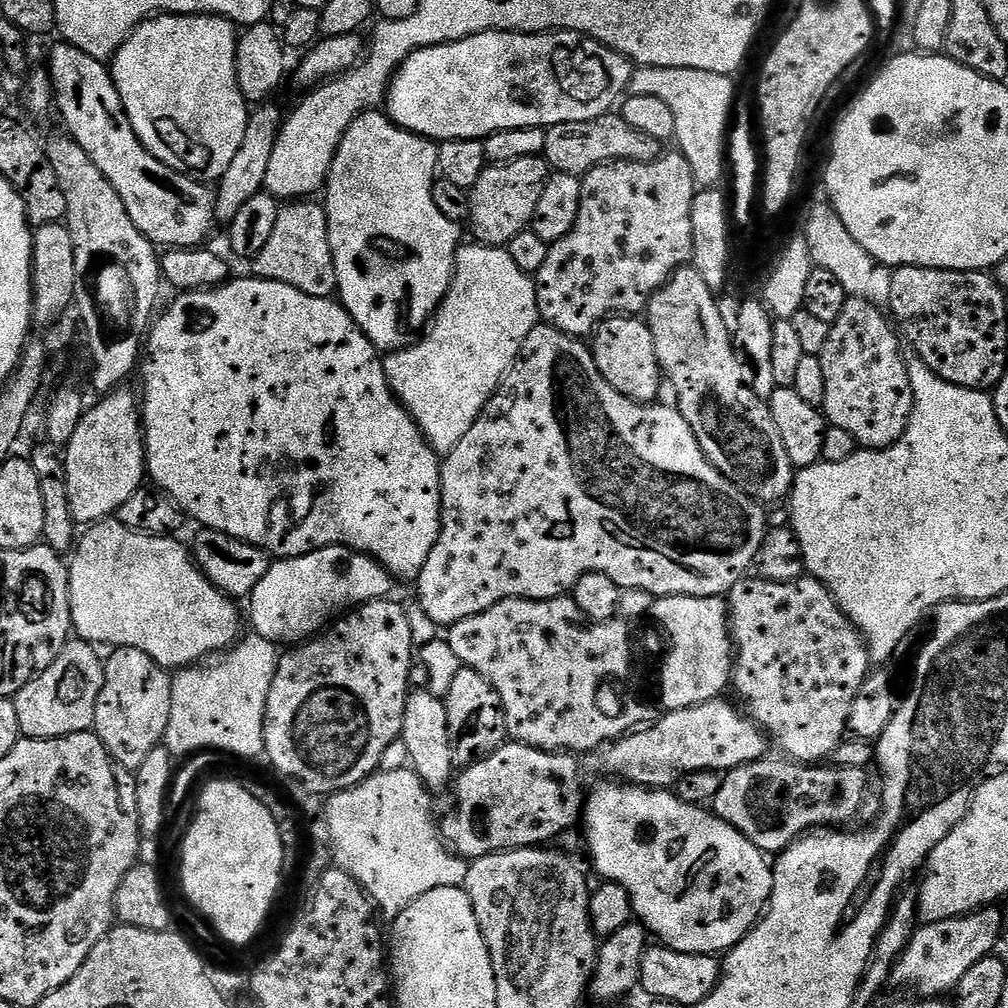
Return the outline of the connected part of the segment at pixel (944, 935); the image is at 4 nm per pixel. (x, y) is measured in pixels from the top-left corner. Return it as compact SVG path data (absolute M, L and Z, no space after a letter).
M989 906L966 916L946 918L933 924L921 923L892 967L891 983L913 988L916 991L913 993L920 998L947 997L947 992L949 995L958 986L958 982L962 982L966 970L970 970L974 962L997 951L996 943L1004 928L1004 916L998 909Z

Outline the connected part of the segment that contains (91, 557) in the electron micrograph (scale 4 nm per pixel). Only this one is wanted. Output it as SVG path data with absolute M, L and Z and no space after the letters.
M109 518L101 520L89 527L88 532L79 537L78 543L75 545L74 551L70 556L70 567L68 570L68 597L70 598L70 606L72 607L72 626L75 635L79 639L93 645L112 644L116 648L137 648L146 654L150 654L150 658L154 658L154 662L158 662L169 670L179 670L189 667L197 662L203 661L205 658L215 657L217 654L229 649L236 643L240 632L240 612L235 608L233 601L220 592L206 578L206 574L197 566L187 543L179 544L179 539L170 536L148 536L145 532L135 532L126 526L122 526L119 520Z

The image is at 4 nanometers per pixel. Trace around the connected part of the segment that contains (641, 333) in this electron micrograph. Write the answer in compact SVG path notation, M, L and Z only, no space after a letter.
M613 314L596 325L590 337L592 357L606 382L626 398L639 404L650 404L657 399L662 384L662 369L654 350L654 338L647 323L632 314Z

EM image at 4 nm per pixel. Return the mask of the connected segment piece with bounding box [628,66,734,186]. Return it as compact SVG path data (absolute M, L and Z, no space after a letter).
M640 66L633 71L632 80L628 84L631 95L650 94L650 98L662 98L666 106L670 106L672 121L676 127L675 143L681 156L690 162L692 176L697 185L716 186L724 176L726 168L726 148L724 139L730 136L728 119L734 112L734 106L729 96L732 88L729 87L732 76L714 74L710 70L694 70L693 68L675 68L674 66Z

